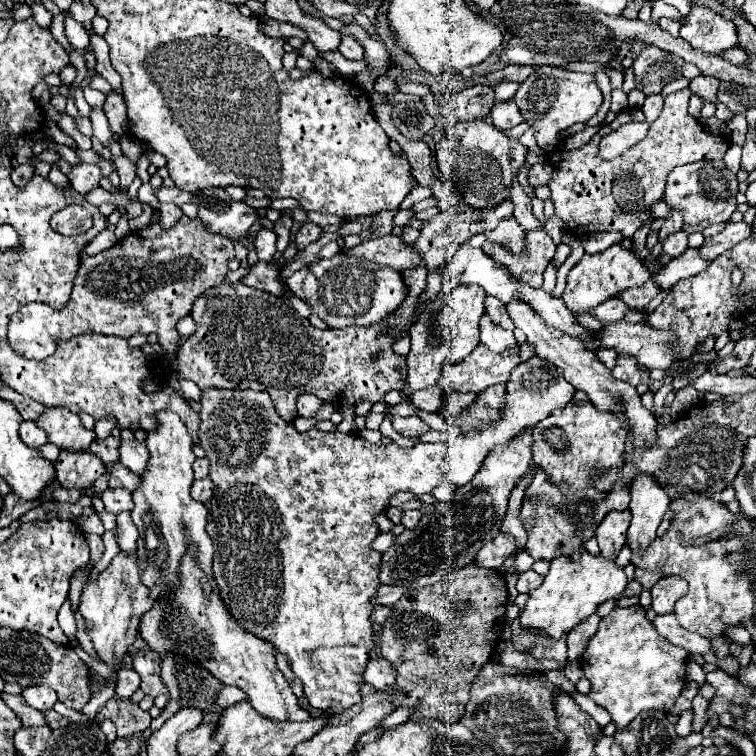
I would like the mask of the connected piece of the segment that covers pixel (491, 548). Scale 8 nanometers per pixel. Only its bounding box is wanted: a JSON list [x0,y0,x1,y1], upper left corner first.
[474,534,516,570]

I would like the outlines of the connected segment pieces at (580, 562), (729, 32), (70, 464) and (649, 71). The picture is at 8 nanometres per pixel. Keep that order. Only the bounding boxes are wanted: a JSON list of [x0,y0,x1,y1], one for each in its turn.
[[520,550,628,638],[680,6,738,54],[54,452,106,490],[632,46,684,94]]

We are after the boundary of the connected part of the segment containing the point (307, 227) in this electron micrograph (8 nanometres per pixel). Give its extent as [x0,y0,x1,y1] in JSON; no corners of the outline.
[296,222,322,250]

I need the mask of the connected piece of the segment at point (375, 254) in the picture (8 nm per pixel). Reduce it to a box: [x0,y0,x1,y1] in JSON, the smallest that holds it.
[340,236,420,270]

